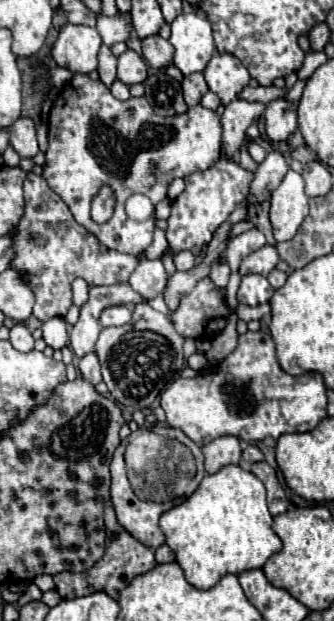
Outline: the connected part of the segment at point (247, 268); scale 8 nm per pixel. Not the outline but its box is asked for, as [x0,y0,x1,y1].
[240,246,278,276]

